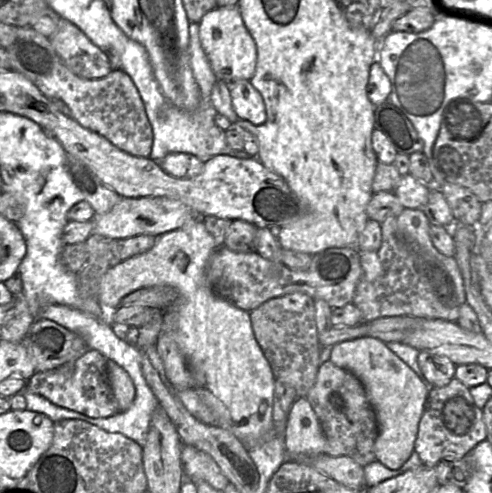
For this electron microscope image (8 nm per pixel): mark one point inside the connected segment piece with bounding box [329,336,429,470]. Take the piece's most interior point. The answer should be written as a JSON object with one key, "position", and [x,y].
{"position":[398,396]}

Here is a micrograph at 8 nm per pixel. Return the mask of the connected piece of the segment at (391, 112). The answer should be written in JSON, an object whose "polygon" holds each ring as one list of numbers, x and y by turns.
{"polygon":[[389,101,374,107,374,129,383,132,399,154,423,151,423,141,411,121]]}

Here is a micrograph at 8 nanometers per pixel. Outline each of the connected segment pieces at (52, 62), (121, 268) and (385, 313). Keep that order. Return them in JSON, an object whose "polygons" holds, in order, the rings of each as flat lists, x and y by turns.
{"polygons":[[[17,27,14,42,6,48,12,70,31,81,48,99,62,100,70,110,71,117,82,127,106,138,120,150,137,157,149,157,153,143,151,124,144,103,133,81,124,71,112,70,100,79,84,79,73,74,61,61,49,38,36,32,32,27]],[[193,217,182,227,157,236,155,244,148,251,110,268,100,279,96,299,104,309,111,312,119,306,123,297,135,290,153,286,173,287,178,296,174,306,177,317,175,341,194,378,195,388,219,419,219,427,226,428,245,444,254,444,275,434,272,413,275,379,254,336,249,312,217,295,207,277,208,261,218,247,202,218]],[[405,208,396,217,381,223,382,244,376,251,359,251,362,275,352,304,362,312,363,322,391,316,414,316,456,322,462,304,466,303,464,281,455,257,440,253,429,235,430,223,422,210]]]}

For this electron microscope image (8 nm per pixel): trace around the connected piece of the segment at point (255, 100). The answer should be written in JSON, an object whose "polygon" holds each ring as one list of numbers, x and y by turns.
{"polygon":[[235,80,228,85,237,116,256,125,264,123,267,117,264,100,250,80]]}

